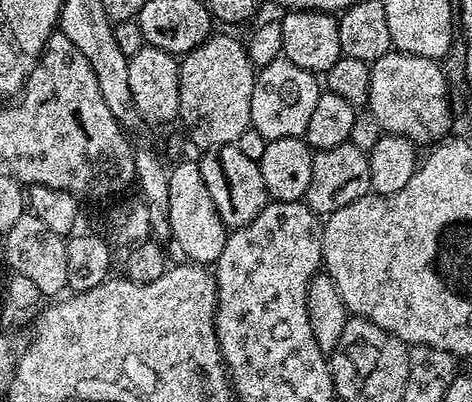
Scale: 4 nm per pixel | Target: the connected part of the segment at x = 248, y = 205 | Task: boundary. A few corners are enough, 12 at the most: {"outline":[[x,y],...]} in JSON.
{"outline":[[235,144],[198,163],[225,228],[270,203],[259,163]]}

